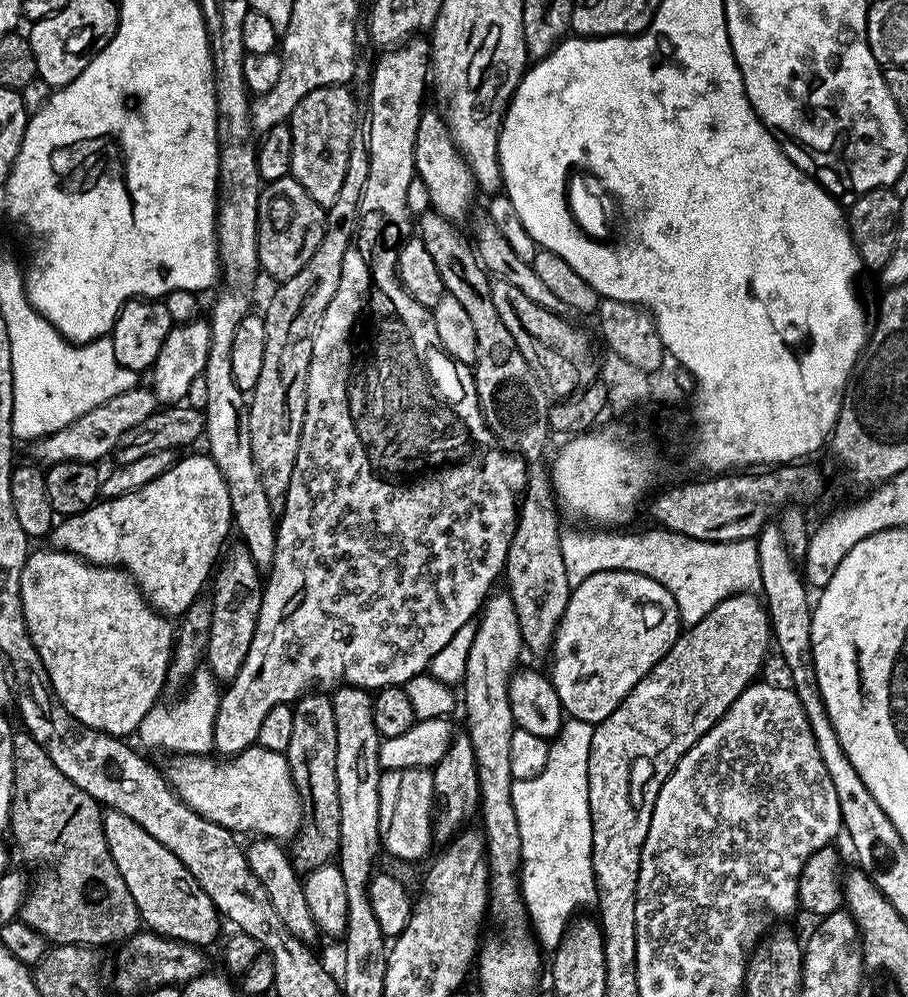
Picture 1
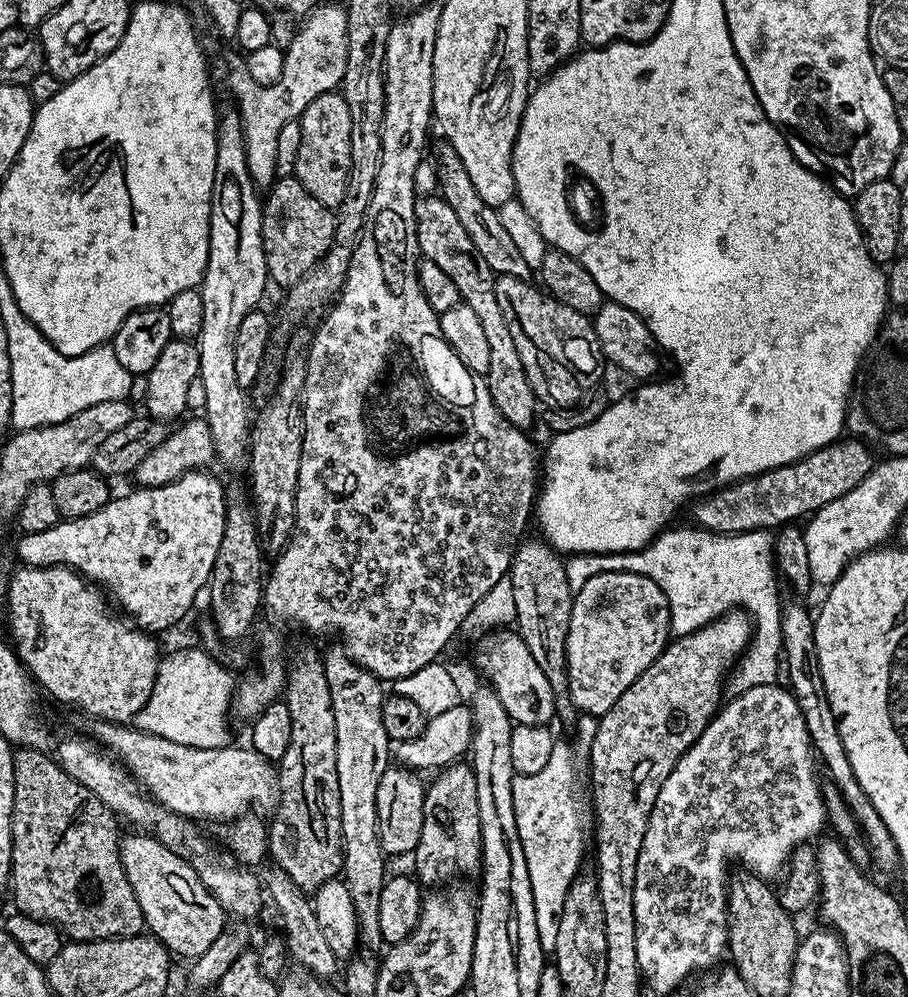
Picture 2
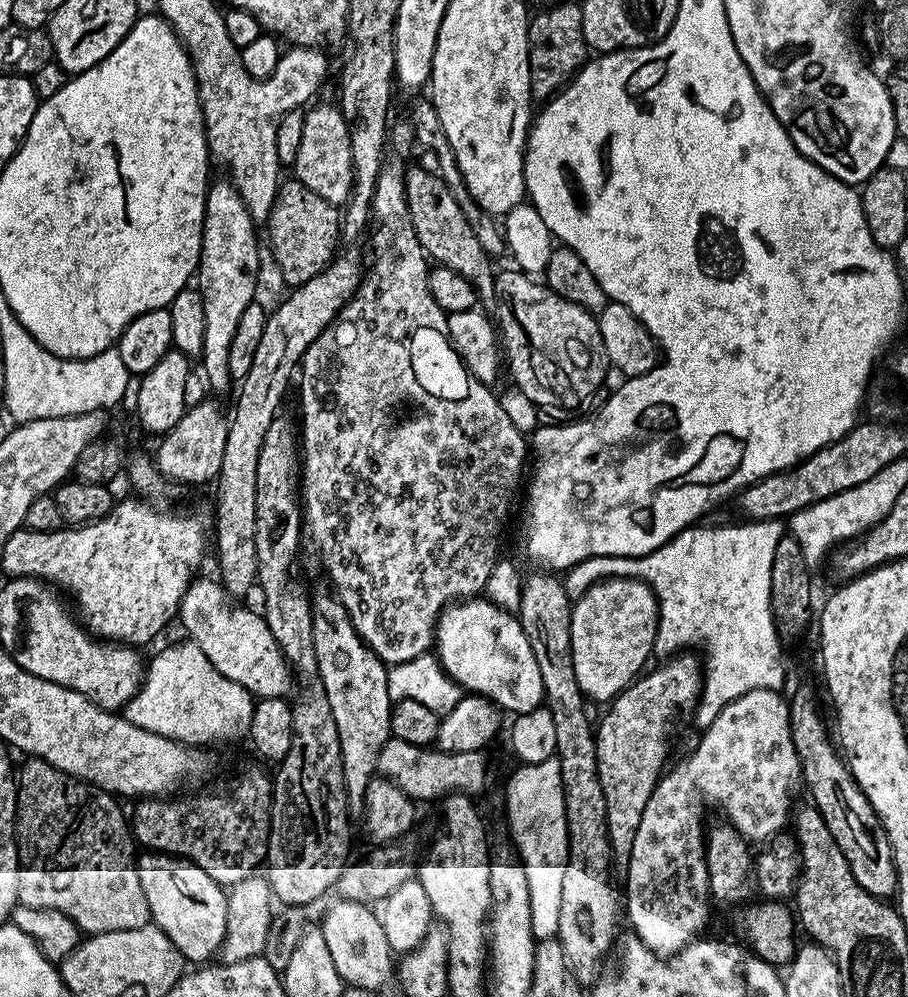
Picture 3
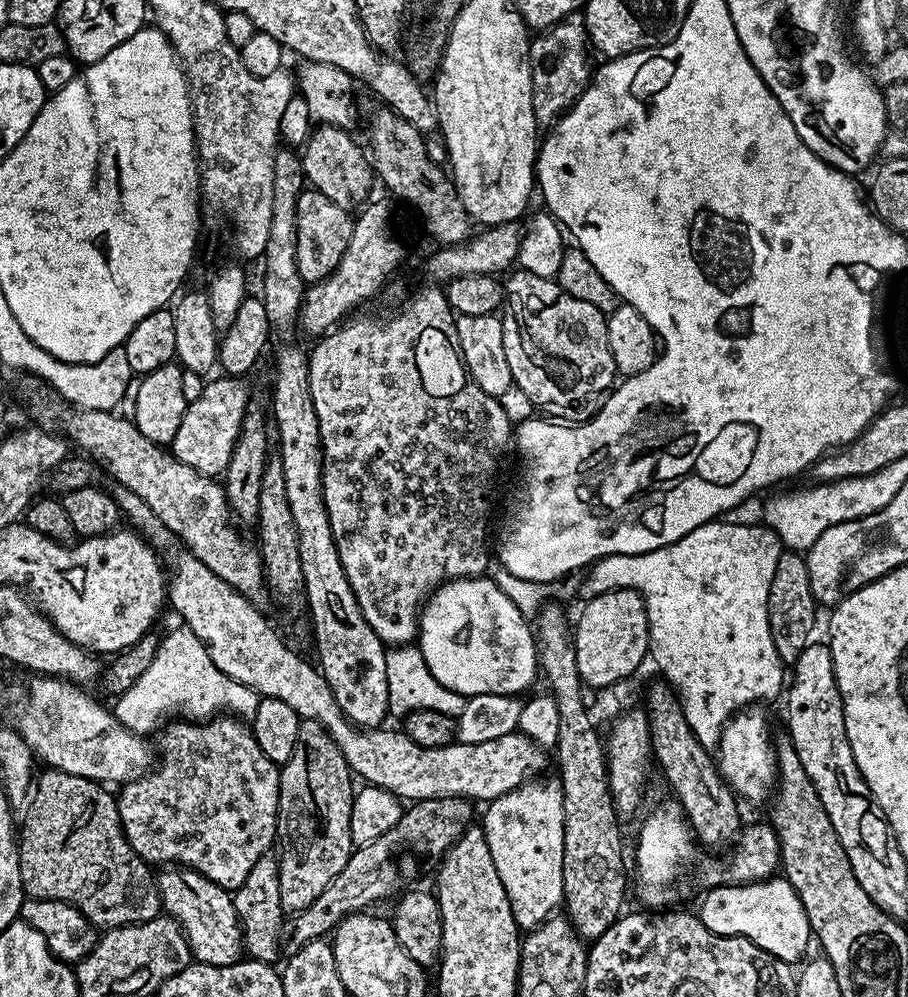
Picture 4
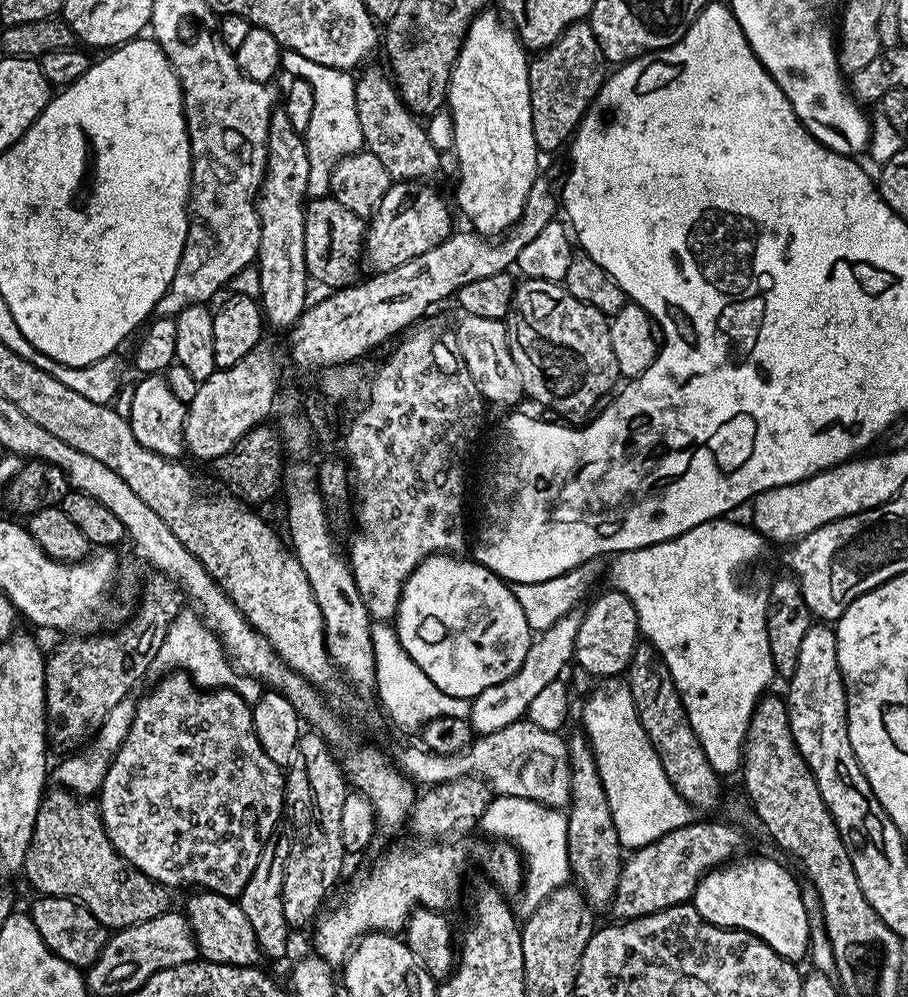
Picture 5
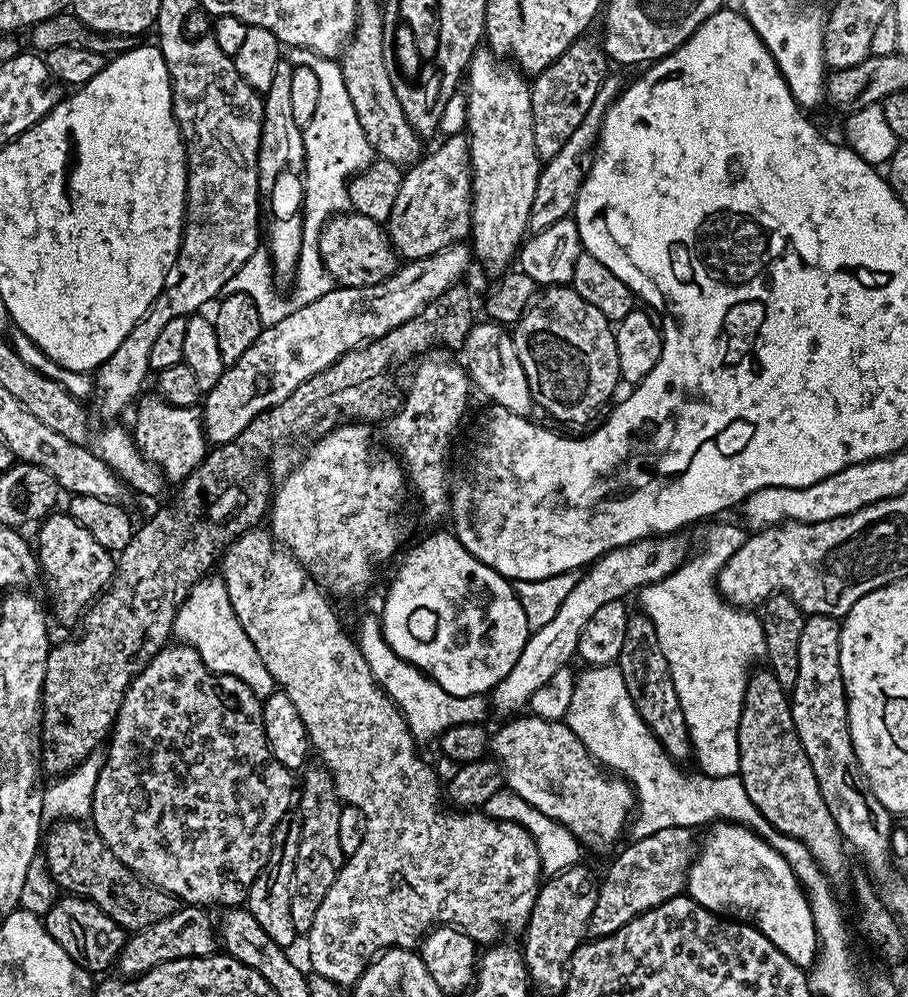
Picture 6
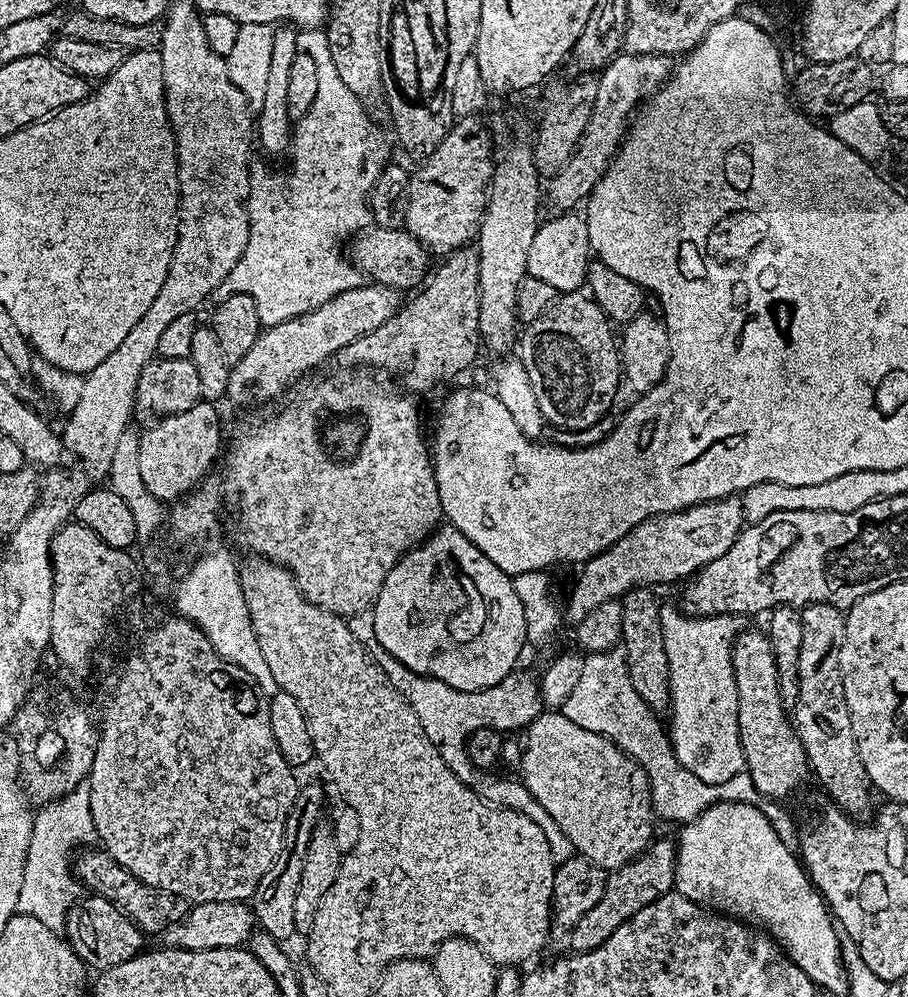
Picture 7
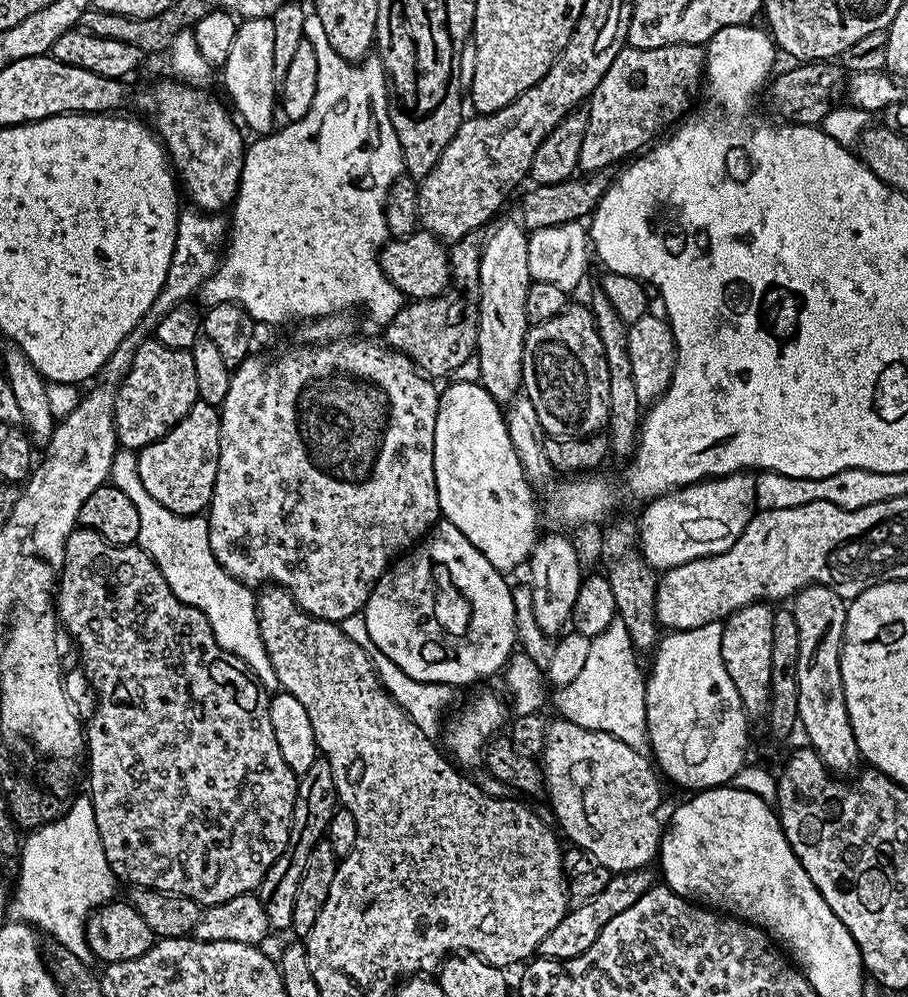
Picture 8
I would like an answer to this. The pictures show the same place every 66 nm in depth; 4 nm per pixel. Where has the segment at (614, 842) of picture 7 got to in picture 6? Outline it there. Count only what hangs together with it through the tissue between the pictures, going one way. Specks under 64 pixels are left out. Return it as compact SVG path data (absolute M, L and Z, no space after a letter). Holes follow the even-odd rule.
M520 716L491 733L490 752L499 763L507 791L566 826L581 845L608 848L625 834L637 807L632 785L601 767L564 720Z

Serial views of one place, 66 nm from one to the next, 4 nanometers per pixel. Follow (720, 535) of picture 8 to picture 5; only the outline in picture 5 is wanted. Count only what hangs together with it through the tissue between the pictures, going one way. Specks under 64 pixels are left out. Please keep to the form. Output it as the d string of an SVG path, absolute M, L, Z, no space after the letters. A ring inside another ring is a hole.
M573 610L558 618L553 625L533 639L522 666L510 679L498 682L498 686L490 686L487 690L482 690L482 694L472 697L467 721L471 724L473 733L482 736L494 734L494 730L503 730L505 726L523 719L527 715L531 699L550 682L565 675L564 667L568 663L571 665L576 655L580 617L581 613Z

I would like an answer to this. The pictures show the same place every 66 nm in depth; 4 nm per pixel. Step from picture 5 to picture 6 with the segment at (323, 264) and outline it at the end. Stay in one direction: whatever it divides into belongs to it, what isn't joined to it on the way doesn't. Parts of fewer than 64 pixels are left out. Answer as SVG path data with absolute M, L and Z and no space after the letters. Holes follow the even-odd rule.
M348 210L324 223L320 230L320 257L333 281L342 288L374 286L395 274L398 253L381 221Z

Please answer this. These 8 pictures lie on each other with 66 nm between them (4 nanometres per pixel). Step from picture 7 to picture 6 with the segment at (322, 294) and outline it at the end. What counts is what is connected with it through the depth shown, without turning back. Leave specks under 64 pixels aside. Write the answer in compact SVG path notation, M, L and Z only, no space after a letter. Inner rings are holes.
M304 48L304 60L308 60L310 70L318 77L318 110L314 110L314 118L310 118L304 127L304 145L306 146L306 166L304 167L304 237L302 250L298 258L298 266L292 288L292 302L276 296L276 288L272 285L274 273L272 257L267 251L258 250L226 282L224 296L235 292L245 292L254 298L254 306L258 306L261 325L267 326L278 322L293 308L301 308L326 294L334 286L332 275L320 257L320 230L324 223L334 215L343 213L349 207L348 181L358 172L363 172L374 159L374 153L366 134L362 130L358 118L354 114L354 102L350 102L350 94L346 94L346 82L342 78L342 70L335 59L317 56L309 48Z

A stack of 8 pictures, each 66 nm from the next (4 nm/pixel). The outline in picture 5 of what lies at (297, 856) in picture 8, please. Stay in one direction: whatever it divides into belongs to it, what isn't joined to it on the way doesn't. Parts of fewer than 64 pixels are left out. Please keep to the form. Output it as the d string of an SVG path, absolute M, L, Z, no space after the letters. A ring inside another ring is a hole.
M287 831L273 832L264 843L258 866L254 866L254 874L250 874L250 882L246 882L238 897L240 908L246 918L250 918L250 926L254 926L254 938L258 938L258 946L265 957L284 956L288 952L290 929L286 914L282 914L282 874L286 874L286 858L290 858L291 845L292 838Z

